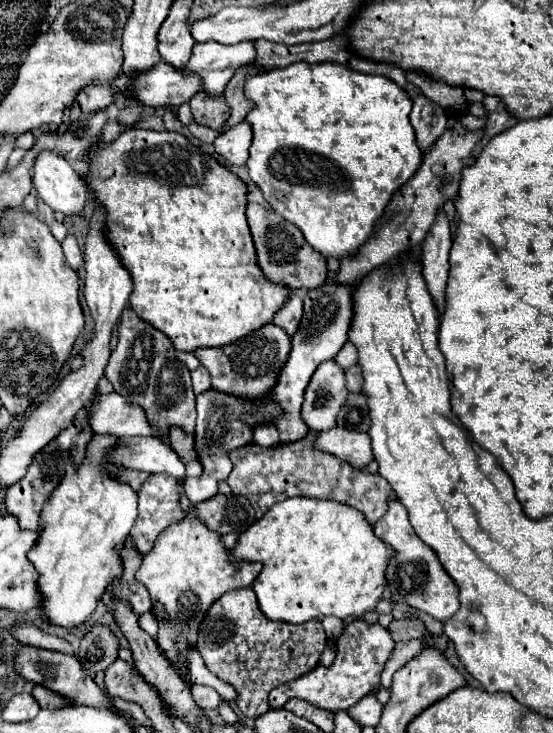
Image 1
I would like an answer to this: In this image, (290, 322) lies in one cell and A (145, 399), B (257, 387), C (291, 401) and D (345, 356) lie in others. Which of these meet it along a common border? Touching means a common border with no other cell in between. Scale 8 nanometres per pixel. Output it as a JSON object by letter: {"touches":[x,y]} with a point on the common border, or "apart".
{"A":"apart","B":{"touches":[281,328]},"C":{"touches":[299,320]},"D":"apart"}

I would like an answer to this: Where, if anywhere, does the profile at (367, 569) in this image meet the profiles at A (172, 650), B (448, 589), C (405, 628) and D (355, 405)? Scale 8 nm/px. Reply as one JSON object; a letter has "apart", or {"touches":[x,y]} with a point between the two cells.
{"A":{"touches":[248,562]},"B":{"touches":[390,557]},"C":"apart","D":"apart"}

